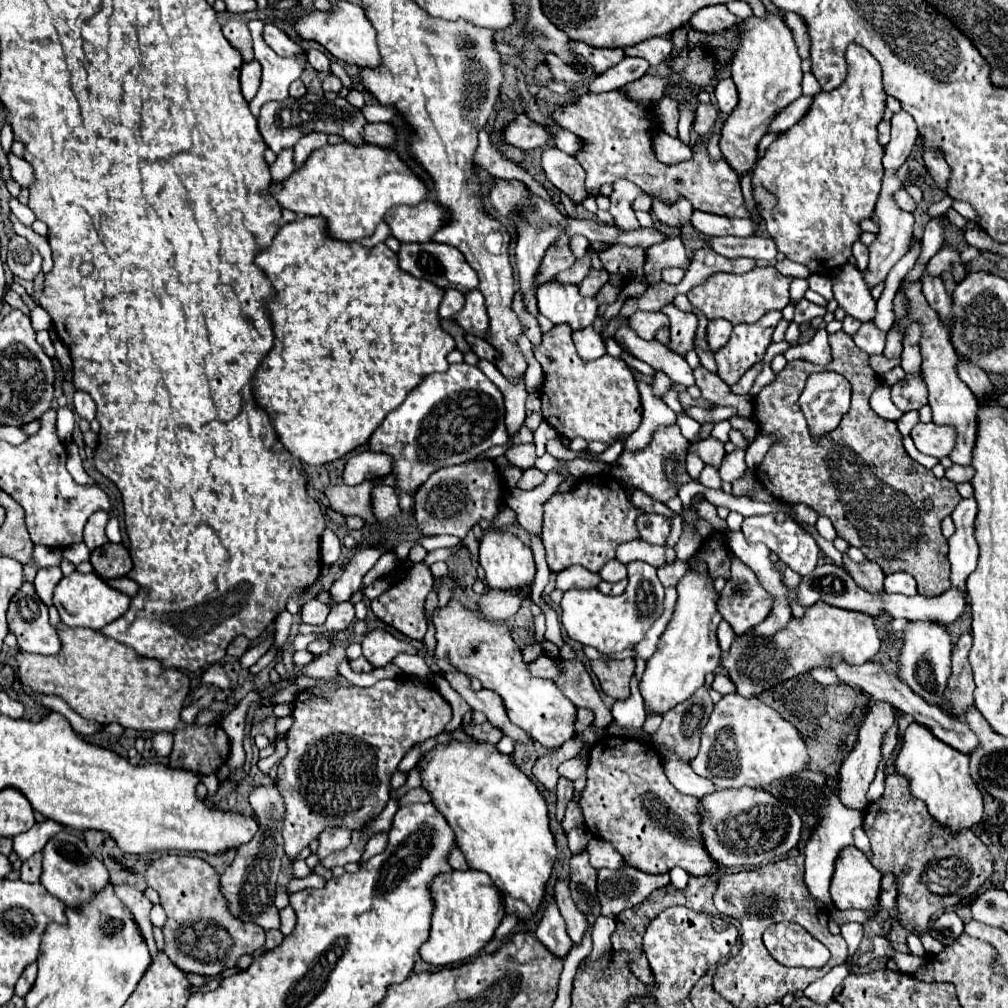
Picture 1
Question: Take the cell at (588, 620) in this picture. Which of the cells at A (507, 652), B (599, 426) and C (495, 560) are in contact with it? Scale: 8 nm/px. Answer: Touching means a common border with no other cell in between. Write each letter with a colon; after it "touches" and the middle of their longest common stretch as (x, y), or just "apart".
A: apart
B: apart
C: apart

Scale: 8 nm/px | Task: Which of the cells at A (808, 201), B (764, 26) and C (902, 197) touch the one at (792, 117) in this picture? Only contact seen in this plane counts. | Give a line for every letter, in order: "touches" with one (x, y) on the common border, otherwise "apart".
A: touches (801, 117)
B: touches (780, 111)
C: apart

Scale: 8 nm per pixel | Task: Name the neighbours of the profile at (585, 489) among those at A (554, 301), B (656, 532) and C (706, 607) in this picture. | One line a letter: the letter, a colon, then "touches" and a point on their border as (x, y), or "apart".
A: apart
B: touches (636, 525)
C: apart

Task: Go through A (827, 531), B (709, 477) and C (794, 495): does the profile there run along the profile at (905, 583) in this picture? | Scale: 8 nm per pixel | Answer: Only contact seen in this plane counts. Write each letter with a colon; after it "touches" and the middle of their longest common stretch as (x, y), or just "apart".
A: apart
B: apart
C: touches (910, 575)

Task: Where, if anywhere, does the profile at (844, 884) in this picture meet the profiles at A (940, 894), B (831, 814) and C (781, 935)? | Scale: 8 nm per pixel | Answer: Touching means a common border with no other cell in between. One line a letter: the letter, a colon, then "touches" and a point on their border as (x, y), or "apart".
A: touches (873, 865)
B: touches (834, 870)
C: apart

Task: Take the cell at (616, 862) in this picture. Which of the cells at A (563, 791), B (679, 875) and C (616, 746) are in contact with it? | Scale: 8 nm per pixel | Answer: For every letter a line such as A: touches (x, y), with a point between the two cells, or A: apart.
A: apart
B: apart
C: touches (612, 845)

